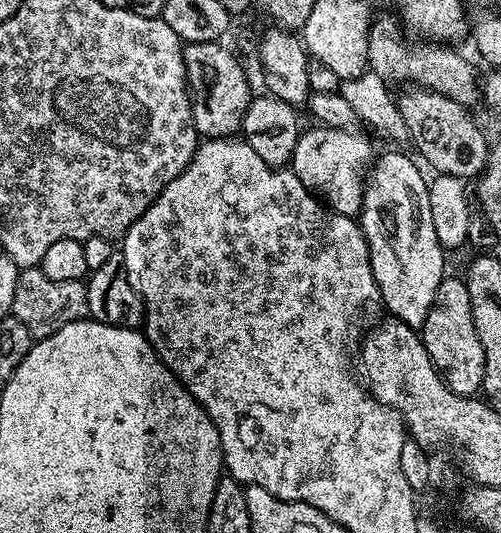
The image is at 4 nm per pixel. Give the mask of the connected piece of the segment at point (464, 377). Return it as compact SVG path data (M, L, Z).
M447 276L436 288L436 300L420 327L420 337L432 364L446 381L446 386L454 394L474 396L482 390L484 372L484 348L480 336L476 336L476 324L472 320L472 300L468 288L461 277Z

